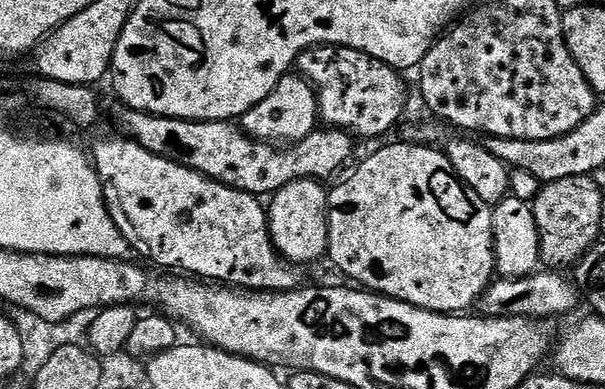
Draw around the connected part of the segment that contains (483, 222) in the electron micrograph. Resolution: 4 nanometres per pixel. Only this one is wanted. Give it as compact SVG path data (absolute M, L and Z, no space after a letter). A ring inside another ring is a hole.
M408 140L393 142L382 150L377 150L350 178L345 178L337 187L329 190L329 248L328 261L333 261L347 277L350 283L364 288L374 294L383 294L386 298L394 298L421 310L430 310L436 314L450 316L460 315L470 306L476 307L477 299L494 281L495 267L493 265L493 229L491 228L492 209L471 188L467 188L457 177L455 168L451 168L451 160L440 149L429 144L414 144Z

